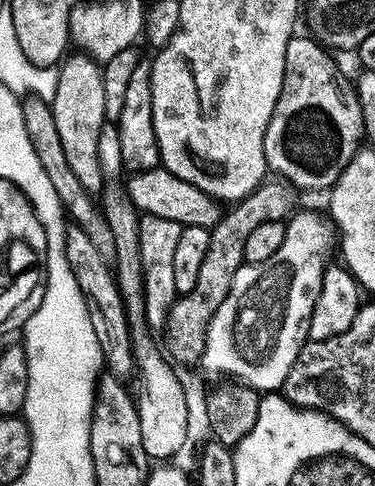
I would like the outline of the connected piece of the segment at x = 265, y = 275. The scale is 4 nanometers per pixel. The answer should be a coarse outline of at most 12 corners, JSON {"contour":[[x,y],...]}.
{"contour":[[322,212],[241,264],[203,367],[284,388],[335,251]]}

